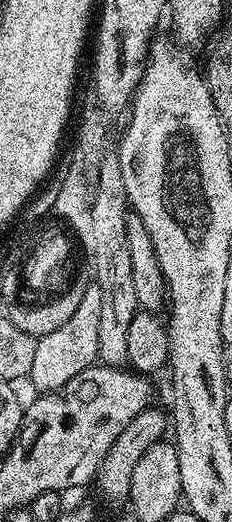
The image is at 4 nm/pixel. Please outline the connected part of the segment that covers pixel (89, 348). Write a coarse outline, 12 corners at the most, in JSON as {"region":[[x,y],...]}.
{"region":[[103,291],[37,338],[28,384],[50,393],[98,360]]}

